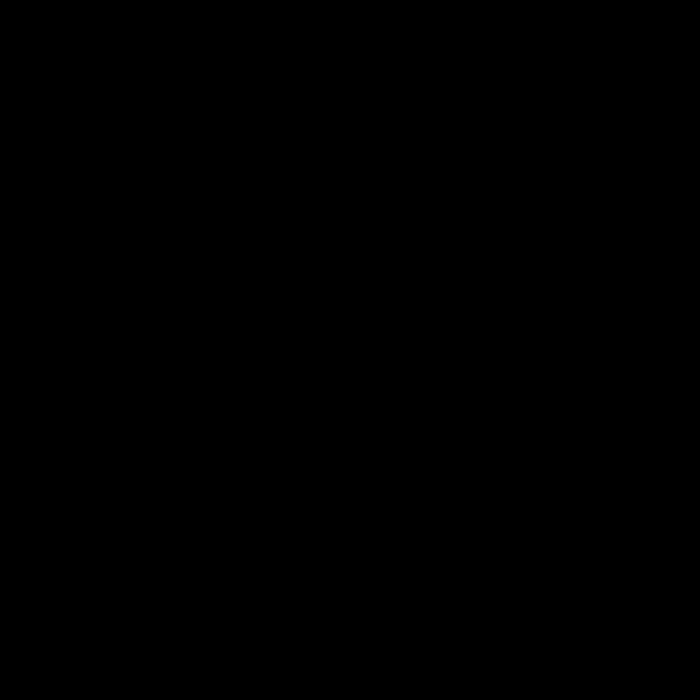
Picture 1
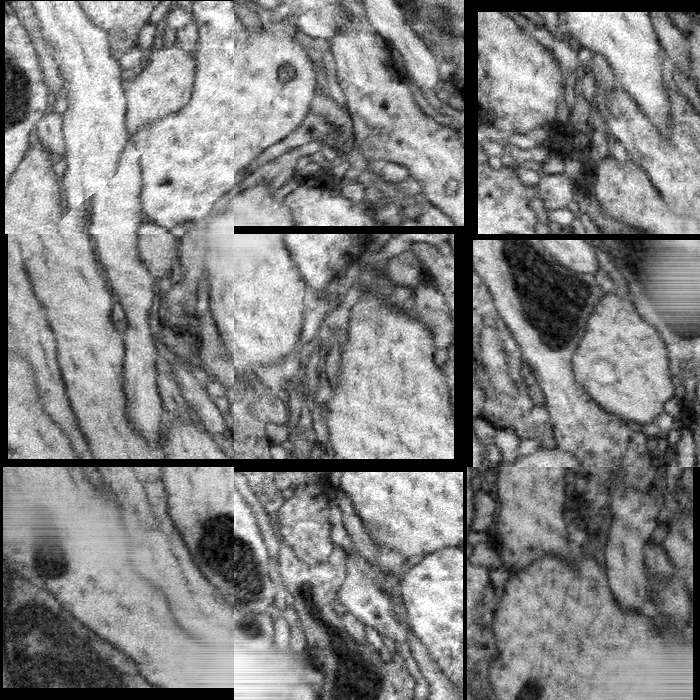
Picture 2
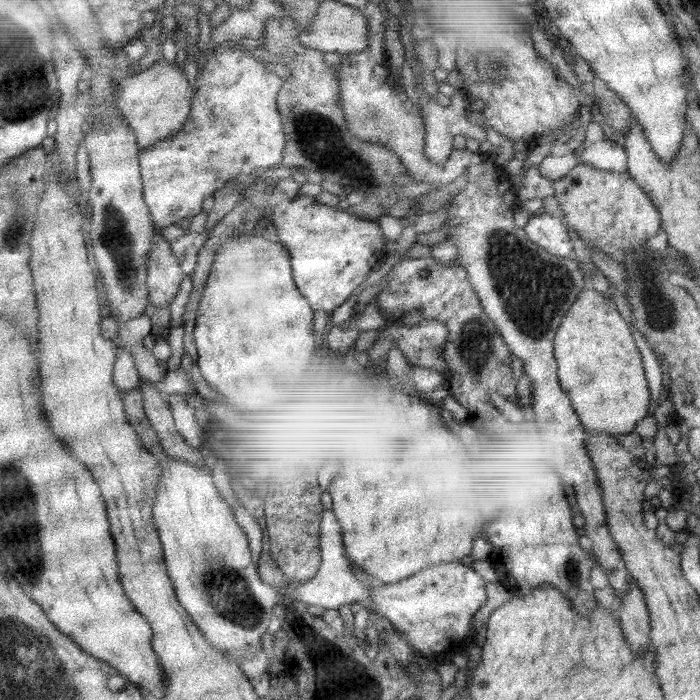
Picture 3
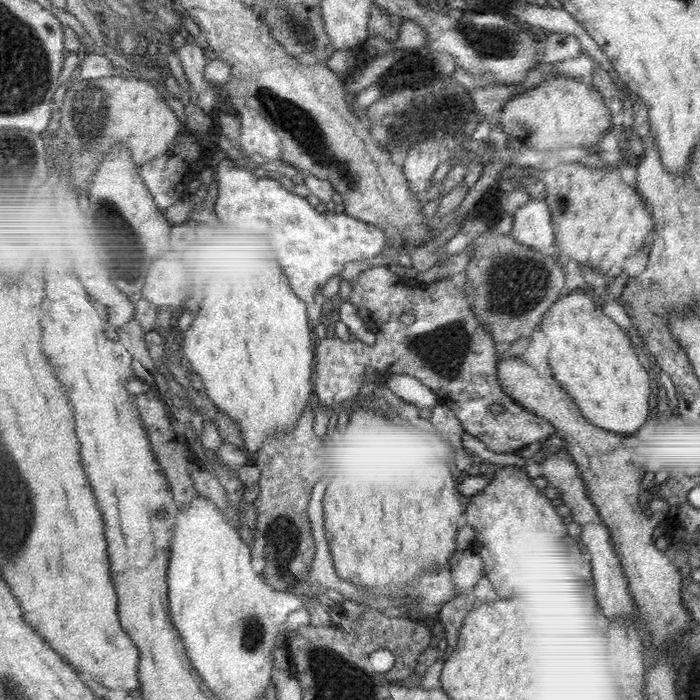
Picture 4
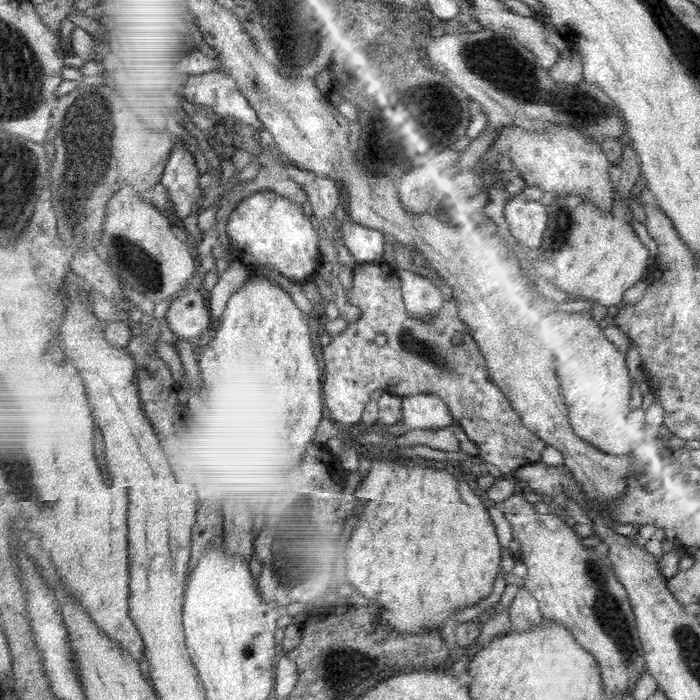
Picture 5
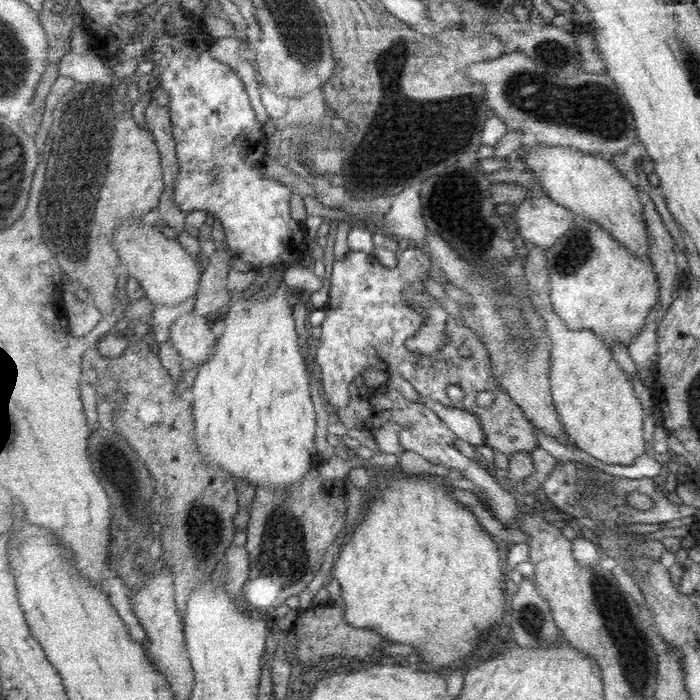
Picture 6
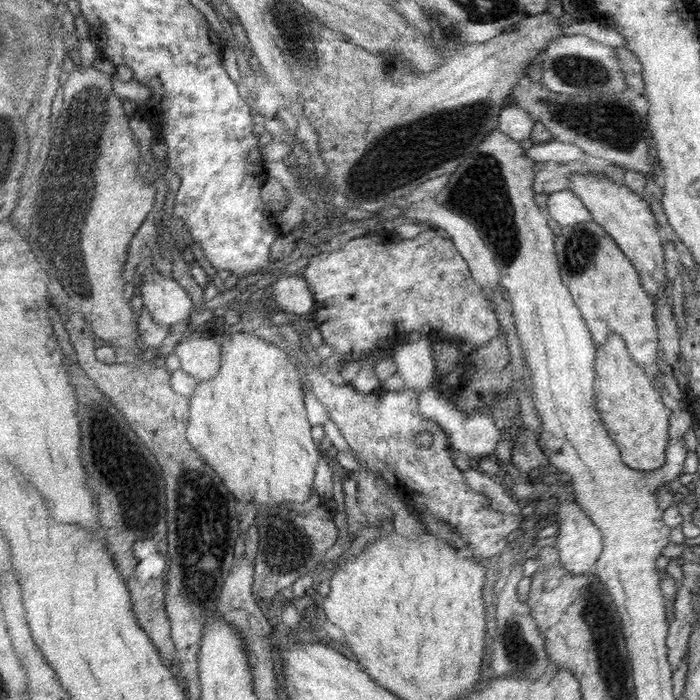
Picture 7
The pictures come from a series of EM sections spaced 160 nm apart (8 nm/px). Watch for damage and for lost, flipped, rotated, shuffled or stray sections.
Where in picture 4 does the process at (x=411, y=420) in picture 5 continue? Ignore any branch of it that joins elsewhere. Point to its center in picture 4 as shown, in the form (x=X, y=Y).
(x=407, y=387)

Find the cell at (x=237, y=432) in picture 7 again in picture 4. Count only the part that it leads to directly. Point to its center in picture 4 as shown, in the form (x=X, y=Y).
(x=256, y=348)

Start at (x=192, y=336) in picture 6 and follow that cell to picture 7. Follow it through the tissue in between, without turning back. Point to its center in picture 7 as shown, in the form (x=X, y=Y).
(x=200, y=355)

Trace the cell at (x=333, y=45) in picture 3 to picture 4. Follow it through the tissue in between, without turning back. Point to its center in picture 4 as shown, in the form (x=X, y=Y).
(x=348, y=10)

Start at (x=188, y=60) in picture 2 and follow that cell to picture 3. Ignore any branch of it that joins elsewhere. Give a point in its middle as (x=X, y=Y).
(x=158, y=104)

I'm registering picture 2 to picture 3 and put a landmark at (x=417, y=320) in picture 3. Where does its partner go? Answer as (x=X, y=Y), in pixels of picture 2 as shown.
(x=411, y=297)

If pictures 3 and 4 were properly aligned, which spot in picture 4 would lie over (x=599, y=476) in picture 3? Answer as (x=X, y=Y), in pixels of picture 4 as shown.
(x=596, y=469)

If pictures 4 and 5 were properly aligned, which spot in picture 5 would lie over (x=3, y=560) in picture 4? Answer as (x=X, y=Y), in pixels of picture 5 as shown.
(x=33, y=545)

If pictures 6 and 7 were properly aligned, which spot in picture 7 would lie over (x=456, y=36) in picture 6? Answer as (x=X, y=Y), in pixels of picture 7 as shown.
(x=458, y=47)

